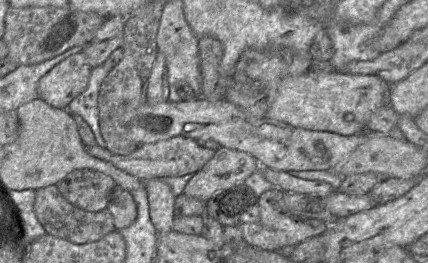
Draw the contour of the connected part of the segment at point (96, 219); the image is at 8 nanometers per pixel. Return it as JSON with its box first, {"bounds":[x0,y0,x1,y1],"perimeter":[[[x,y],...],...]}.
{"bounds":[33,185,115,244],"perimeter":[[[55,185],[36,190],[33,208],[46,234],[73,244],[94,242],[115,230],[113,216],[107,208],[98,212],[87,212],[79,209],[69,203]]]}

